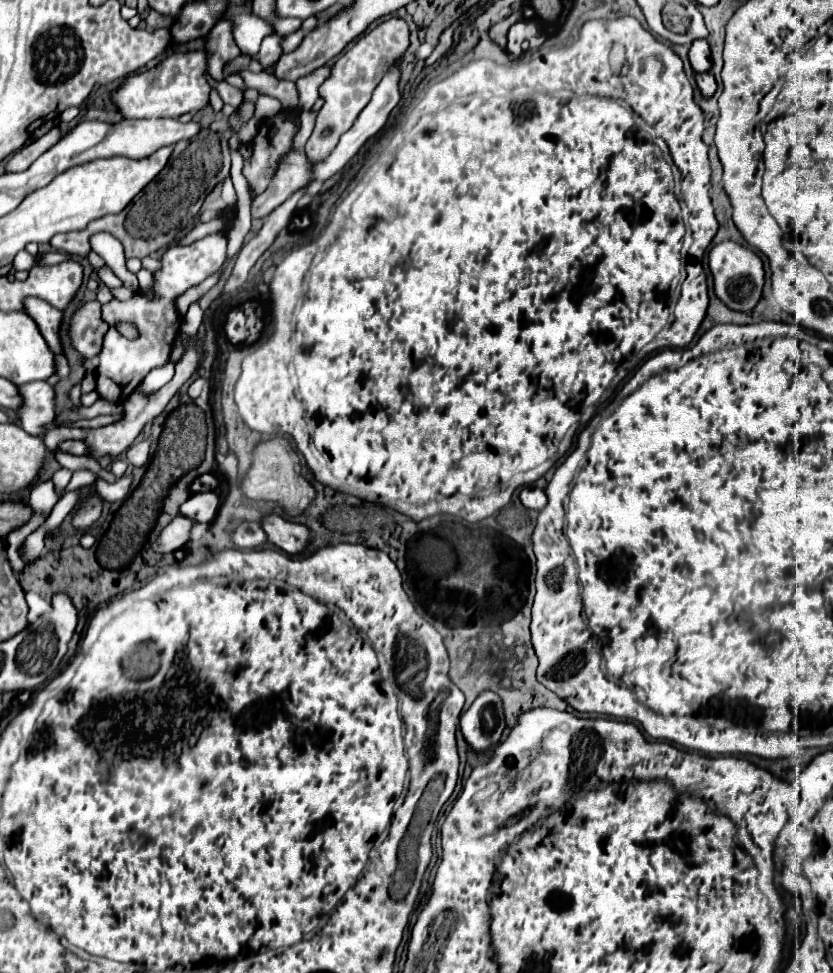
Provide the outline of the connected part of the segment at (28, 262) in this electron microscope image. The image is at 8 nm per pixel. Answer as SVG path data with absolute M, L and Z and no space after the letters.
M26 250L20 251L14 258L14 270L16 271L30 271L34 264L36 264L34 256L30 256Z

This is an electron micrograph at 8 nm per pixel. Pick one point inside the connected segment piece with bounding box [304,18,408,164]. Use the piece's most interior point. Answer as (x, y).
(354, 76)

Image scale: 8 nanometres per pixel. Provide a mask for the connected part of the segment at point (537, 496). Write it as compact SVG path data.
M526 486L520 490L520 502L530 510L540 510L546 504L546 494L536 486Z

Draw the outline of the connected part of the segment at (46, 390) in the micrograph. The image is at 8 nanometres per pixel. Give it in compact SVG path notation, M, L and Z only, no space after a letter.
M28 382L18 386L22 406L18 408L22 428L32 436L42 436L46 424L56 416L54 412L54 388L48 382Z

